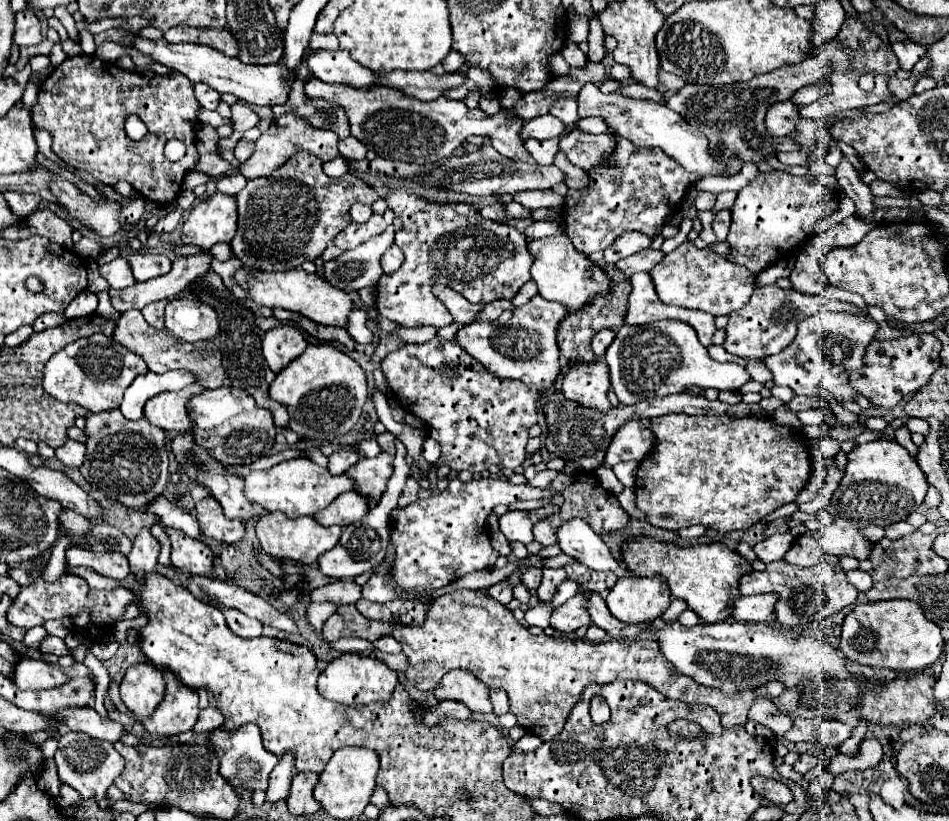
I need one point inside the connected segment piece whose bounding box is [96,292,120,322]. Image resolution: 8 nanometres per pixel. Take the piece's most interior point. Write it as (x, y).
(105, 309)

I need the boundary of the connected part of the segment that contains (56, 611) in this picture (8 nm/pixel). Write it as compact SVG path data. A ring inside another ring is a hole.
M38 564L28 572L28 576L34 578L34 582L30 586L20 586L18 596L12 600L12 606L8 608L8 614L6 614L10 624L28 630L32 626L42 626L46 620L72 618L74 626L78 630L84 630L80 634L86 634L92 640L104 640L110 634L112 626L118 622L118 618L124 616L126 606L136 600L136 596L122 584L112 590L94 590L86 584L84 578L72 572L64 572L58 578L58 584L50 584L42 578L44 568L46 564Z

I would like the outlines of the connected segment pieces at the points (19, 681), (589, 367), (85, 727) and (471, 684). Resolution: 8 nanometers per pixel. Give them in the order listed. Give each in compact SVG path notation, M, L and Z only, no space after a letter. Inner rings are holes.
M22 658L16 664L14 684L20 690L50 690L66 684L68 680L70 676L58 664L48 664L44 660L32 658Z
M604 360L570 366L562 380L564 380L562 392L566 400L572 400L582 408L592 408L600 412L612 408L612 404L606 398L610 390L610 374L608 364Z
M84 708L84 710L68 710L68 714L58 714L52 716L58 722L64 722L68 726L68 730L72 732L84 732L92 738L98 740L108 740L108 742L118 742L126 730L120 722L110 720L110 718L102 718L94 708Z
M464 670L448 672L434 690L436 700L456 700L466 704L472 712L492 712L490 688L474 674Z

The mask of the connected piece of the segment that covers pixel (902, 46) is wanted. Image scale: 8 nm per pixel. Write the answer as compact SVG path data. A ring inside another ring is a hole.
M896 42L892 44L892 52L898 58L898 64L902 70L912 70L912 66L924 56L924 46L914 42Z

